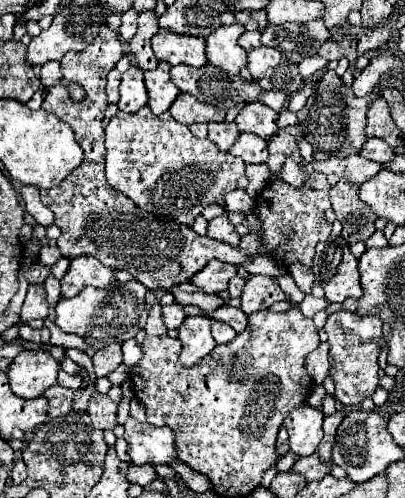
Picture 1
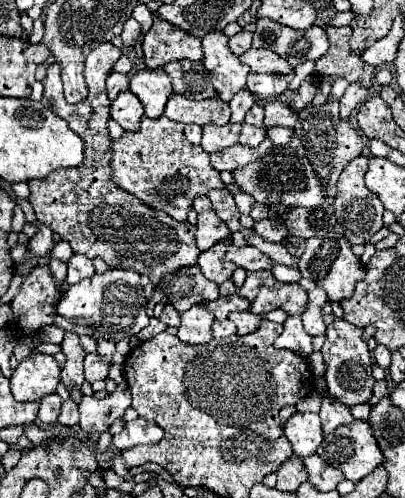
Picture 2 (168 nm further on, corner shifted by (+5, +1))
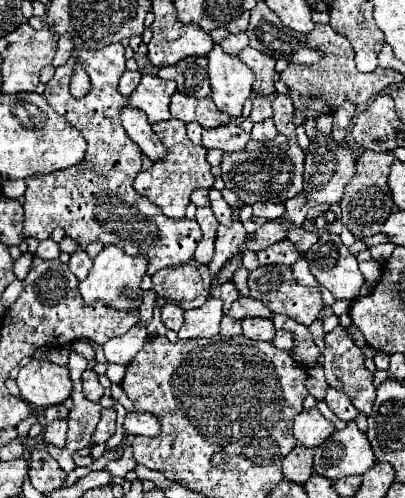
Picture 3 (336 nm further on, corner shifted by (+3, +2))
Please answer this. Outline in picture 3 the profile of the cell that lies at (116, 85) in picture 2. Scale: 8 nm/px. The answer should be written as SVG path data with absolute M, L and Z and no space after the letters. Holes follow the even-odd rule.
M124 72L122 74L122 78L120 78L120 82L118 82L118 92L122 94L122 96L130 96L130 92L134 92L134 88L138 86L138 80L142 78L142 74L140 72Z

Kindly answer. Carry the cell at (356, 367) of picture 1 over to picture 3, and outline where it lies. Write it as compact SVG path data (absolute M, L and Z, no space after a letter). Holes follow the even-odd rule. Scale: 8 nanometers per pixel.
M338 324L332 332L326 334L324 342L326 342L326 350L324 350L324 354L322 354L322 366L324 366L324 370L326 370L326 382L328 382L332 388L344 392L344 394L352 400L352 404L354 404L362 414L368 416L370 410L372 410L372 404L374 404L376 388L374 388L374 384L372 384L372 374L370 374L370 372L366 370L366 366L364 366L364 354L362 354L362 350L354 344L352 334L350 334L344 326L340 326L340 324Z

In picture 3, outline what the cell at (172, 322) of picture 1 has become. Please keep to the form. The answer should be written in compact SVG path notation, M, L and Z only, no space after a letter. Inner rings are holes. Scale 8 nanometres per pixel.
M166 304L164 308L162 308L162 322L166 324L166 328L170 328L170 330L180 330L182 328L182 314L184 314L184 310L182 308L178 308L176 304Z

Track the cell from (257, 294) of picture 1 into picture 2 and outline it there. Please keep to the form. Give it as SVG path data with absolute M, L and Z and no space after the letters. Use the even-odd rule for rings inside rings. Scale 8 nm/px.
M272 271L248 273L238 295L250 299L250 311L258 315L274 309L284 309L288 315L302 315L308 305L308 295L298 283L280 283Z

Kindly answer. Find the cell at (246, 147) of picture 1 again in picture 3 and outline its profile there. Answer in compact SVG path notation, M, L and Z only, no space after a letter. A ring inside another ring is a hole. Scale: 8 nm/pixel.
M268 118L268 120L264 120L264 122L258 122L258 124L254 124L254 128L252 128L252 140L268 142L268 140L272 140L276 134L278 134L278 132L276 132L276 126L274 126L272 118Z

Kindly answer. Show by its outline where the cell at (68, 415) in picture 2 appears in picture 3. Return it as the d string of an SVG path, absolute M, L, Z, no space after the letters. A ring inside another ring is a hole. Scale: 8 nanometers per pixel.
M58 418L50 422L44 430L44 440L56 446L64 446L66 442L66 428L68 428L68 418Z

